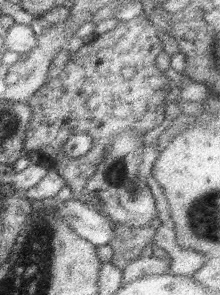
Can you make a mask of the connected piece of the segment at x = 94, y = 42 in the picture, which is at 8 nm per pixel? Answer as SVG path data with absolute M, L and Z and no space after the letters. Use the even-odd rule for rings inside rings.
M133 18L120 22L114 29L101 35L95 33L95 26L97 21L89 20L73 34L73 38L65 46L69 52L69 60L62 73L55 79L51 78L28 100L33 114L27 124L23 144L25 151L37 152L41 158L51 160L56 172L65 180L66 186L72 189L74 200L96 206L96 210L100 212L96 199L84 194L86 181L94 174L97 161L103 157L105 147L121 131L135 127L141 133L146 133L163 122L167 108L165 98L172 89L173 82L155 65L157 55L163 52L163 42L159 40L153 22ZM75 133L89 133L93 137L93 146L83 156L69 158L62 153L62 146L69 139L69 135Z

